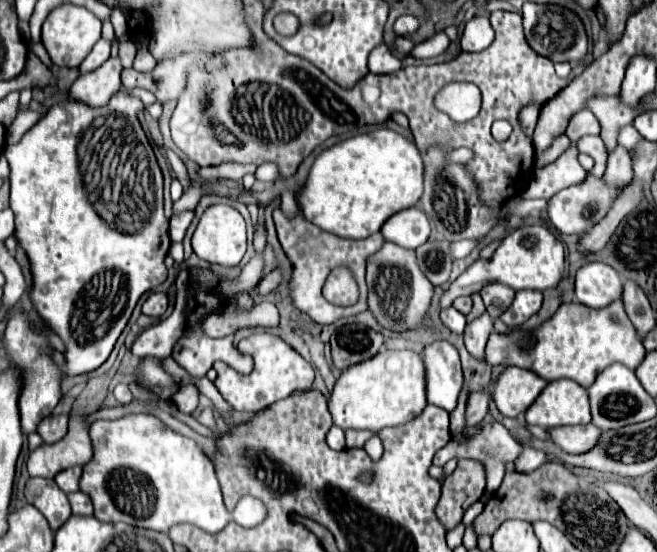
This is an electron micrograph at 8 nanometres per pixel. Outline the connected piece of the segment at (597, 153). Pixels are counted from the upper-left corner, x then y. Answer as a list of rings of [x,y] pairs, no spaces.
[[[586,136],[580,140],[580,152],[590,154],[594,158],[596,164],[590,172],[594,172],[594,176],[602,176],[608,162],[608,150],[606,150],[604,140],[600,136]]]

